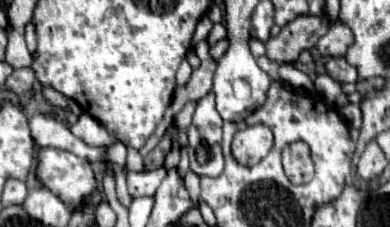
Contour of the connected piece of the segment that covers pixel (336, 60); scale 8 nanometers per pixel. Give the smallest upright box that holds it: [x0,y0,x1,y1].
[325,57,357,83]

